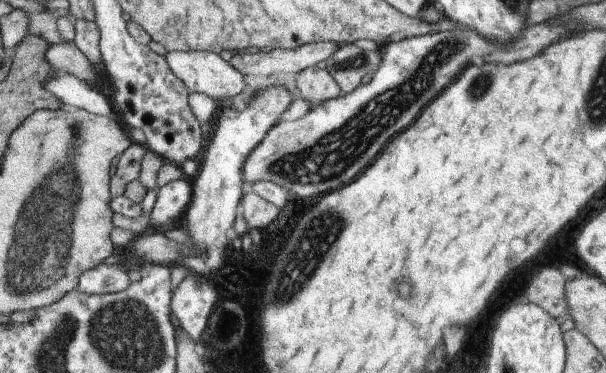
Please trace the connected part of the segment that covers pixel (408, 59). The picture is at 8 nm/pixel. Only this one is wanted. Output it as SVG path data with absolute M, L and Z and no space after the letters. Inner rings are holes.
M561 21L529 25L524 36L516 39L507 50L502 43L490 41L469 28L406 36L397 42L387 42L381 47L381 64L368 83L348 95L317 105L300 119L282 121L267 133L244 164L245 186L248 190L259 181L273 181L301 198L337 190L357 178L381 154L387 142L409 128L423 108L454 82L455 76L459 76L467 66L473 63L512 65L519 60L523 62L535 58L535 54L545 46L587 30L588 26L587 23L585 28L577 24L566 26ZM365 146L371 148L367 148L367 158L361 158Z

